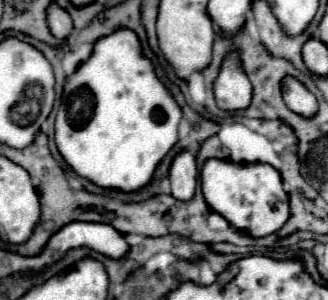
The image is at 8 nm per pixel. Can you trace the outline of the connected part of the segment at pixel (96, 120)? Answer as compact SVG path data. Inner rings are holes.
M113 33L95 45L91 57L67 77L63 103L55 121L55 143L65 163L83 179L103 187L135 193L147 187L169 149L177 143L181 109L163 83L155 77L151 61L143 55L135 33Z

